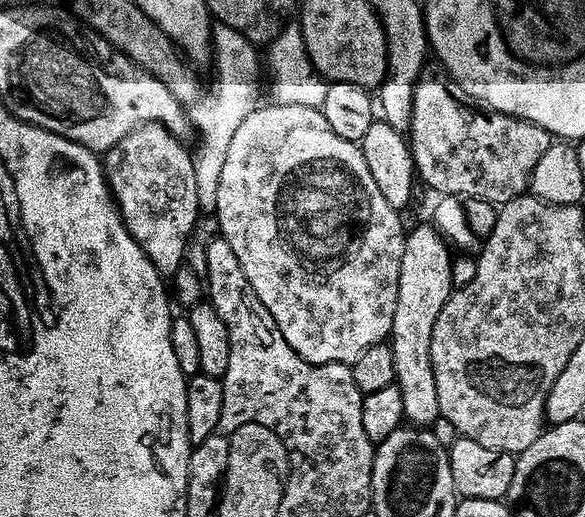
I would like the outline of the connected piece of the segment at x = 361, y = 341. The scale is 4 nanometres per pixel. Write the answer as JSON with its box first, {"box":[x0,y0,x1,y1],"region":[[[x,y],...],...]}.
{"box":[217,102,406,365],"region":[[[274,102],[258,106],[254,112],[247,114],[243,122],[231,134],[221,158],[221,166],[217,169],[217,224],[221,227],[220,239],[225,240],[235,250],[235,258],[239,258],[239,266],[243,266],[243,274],[255,290],[259,302],[267,306],[275,326],[287,338],[287,346],[295,350],[307,362],[312,364],[348,364],[352,365],[363,350],[370,344],[380,344],[390,335],[393,329],[393,306],[397,303],[397,282],[401,273],[401,254],[405,249],[406,229],[401,229],[401,215],[398,209],[383,198],[379,186],[375,186],[375,178],[367,170],[367,162],[363,158],[360,147],[347,138],[339,138],[335,130],[327,126],[327,118],[320,107],[312,108],[303,105],[279,105]]]}

